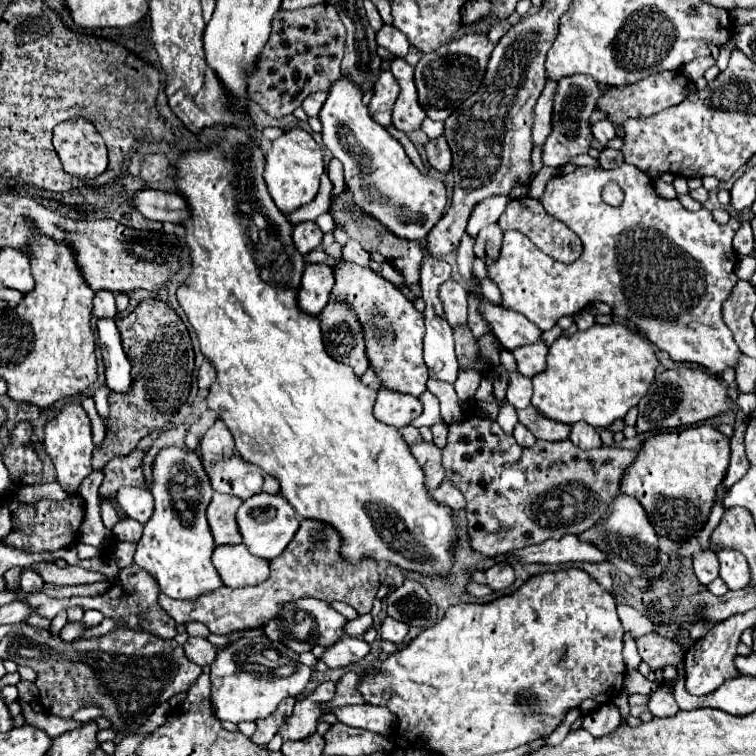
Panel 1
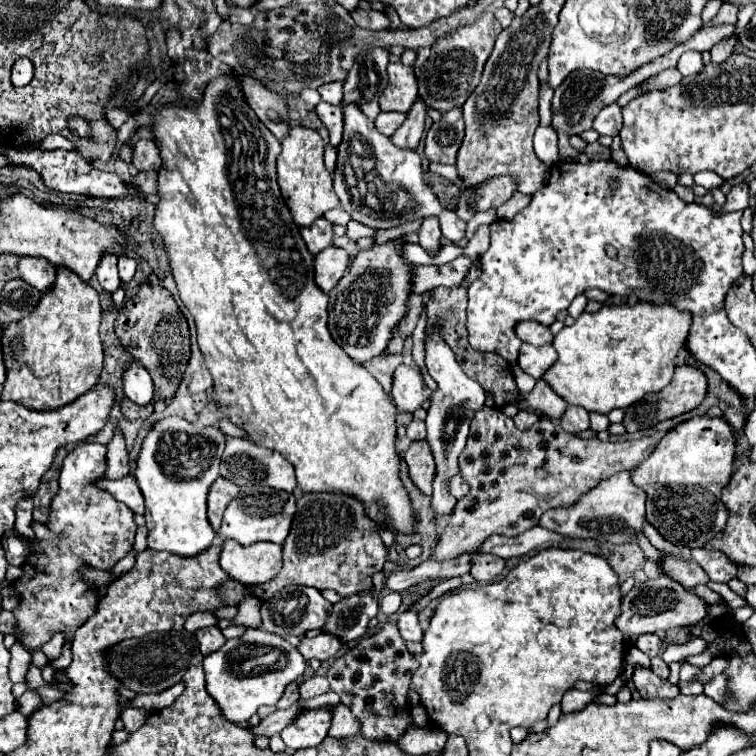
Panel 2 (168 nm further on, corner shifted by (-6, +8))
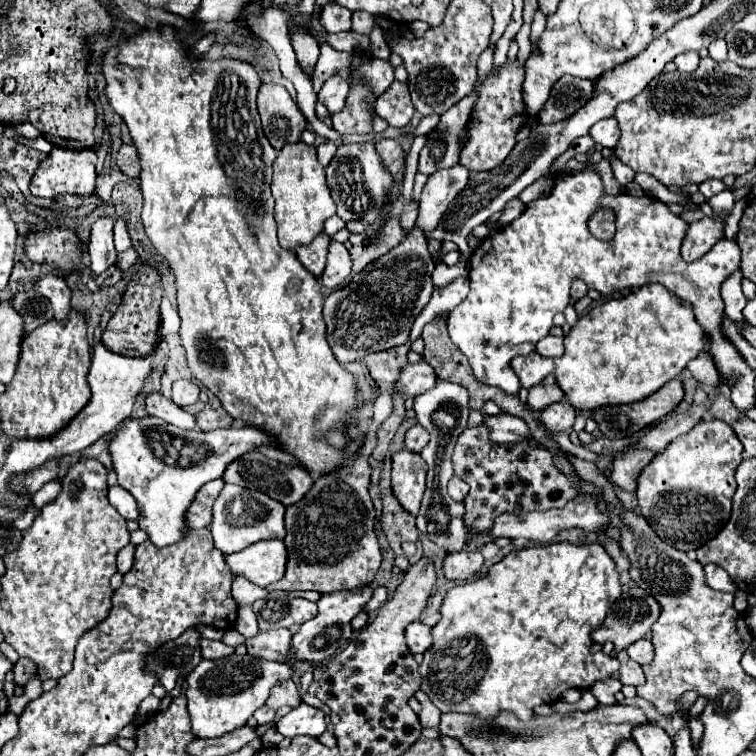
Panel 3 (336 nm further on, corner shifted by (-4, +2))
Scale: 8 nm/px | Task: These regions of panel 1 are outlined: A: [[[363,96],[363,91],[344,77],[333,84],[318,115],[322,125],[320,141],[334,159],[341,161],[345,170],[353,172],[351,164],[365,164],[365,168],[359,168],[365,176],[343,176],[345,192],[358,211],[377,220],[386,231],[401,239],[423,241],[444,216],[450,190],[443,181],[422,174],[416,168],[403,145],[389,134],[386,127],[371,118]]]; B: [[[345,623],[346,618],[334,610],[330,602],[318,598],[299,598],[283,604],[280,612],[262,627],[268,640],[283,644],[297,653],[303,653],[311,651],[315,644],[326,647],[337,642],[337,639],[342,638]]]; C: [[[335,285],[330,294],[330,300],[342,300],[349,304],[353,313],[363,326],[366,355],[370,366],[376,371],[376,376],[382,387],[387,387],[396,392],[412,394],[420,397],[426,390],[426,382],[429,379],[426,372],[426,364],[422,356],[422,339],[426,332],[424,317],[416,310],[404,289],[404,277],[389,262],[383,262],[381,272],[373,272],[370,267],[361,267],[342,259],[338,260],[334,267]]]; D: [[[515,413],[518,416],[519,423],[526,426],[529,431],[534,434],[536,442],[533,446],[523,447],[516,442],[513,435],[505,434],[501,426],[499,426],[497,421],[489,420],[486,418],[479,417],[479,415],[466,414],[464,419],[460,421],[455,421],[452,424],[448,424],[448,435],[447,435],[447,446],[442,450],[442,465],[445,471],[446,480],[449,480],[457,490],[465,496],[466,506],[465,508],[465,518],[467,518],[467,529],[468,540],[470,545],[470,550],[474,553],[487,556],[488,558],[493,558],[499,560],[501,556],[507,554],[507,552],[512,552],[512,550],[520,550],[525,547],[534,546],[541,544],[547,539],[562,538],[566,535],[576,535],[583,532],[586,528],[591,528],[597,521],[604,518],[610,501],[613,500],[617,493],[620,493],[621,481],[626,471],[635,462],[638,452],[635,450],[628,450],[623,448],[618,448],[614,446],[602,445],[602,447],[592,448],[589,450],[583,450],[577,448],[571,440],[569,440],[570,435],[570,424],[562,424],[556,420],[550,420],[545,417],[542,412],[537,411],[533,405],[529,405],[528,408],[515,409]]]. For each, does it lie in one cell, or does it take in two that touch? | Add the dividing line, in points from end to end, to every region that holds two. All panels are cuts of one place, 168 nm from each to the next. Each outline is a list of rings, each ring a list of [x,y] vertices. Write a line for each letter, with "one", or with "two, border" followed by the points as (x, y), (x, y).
A: one
B: one
C: two, border (379, 275), (392, 285), (404, 290)
D: two, border (568, 438), (557, 441), (536, 439)

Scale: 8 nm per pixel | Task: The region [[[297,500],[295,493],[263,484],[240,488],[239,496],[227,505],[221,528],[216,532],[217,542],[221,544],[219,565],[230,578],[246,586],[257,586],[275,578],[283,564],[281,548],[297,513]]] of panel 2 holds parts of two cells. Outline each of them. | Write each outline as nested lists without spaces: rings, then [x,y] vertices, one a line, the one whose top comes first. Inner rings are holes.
[[[263,484],[240,488],[239,496],[236,496],[227,505],[221,528],[216,532],[217,542],[233,539],[242,546],[259,542],[284,544],[297,513],[297,500],[298,497],[295,493],[275,490],[275,488],[269,488]]]
[[[233,539],[221,544],[219,565],[230,578],[246,586],[257,586],[269,582],[281,571],[283,564],[282,545],[259,542],[242,546]]]

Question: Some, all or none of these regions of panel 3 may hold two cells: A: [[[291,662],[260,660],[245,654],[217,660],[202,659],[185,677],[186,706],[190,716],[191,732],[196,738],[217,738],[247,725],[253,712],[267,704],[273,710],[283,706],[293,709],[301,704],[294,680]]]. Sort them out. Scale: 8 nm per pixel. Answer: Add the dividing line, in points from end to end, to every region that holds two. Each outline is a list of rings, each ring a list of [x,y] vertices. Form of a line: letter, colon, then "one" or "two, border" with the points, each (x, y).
A: two, border (290, 678), (281, 679), (272, 687), (265, 700), (266, 703)

